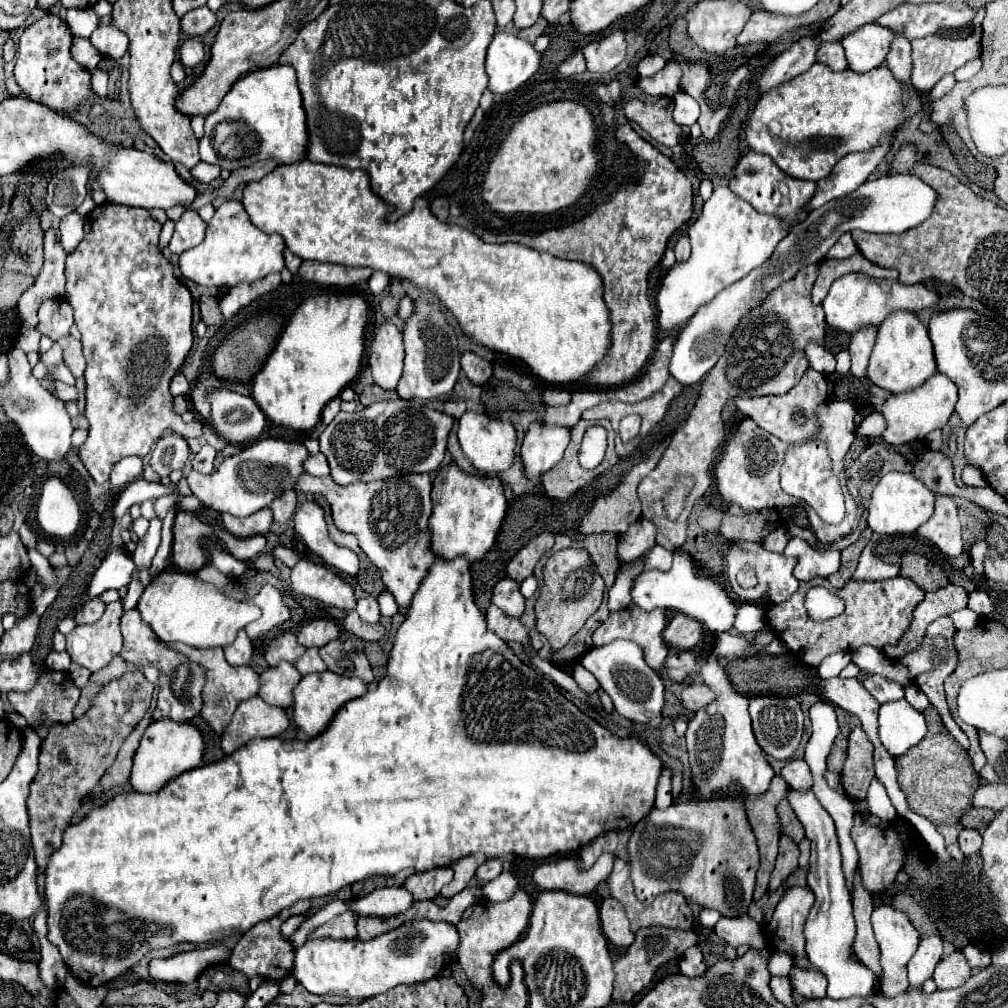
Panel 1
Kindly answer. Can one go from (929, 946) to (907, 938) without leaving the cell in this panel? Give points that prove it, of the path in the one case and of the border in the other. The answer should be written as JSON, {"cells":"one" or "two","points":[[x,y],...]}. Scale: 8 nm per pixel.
{"cells":"two","points":[[909,986],[909,979],[907,976],[908,961],[916,952],[921,937]]}

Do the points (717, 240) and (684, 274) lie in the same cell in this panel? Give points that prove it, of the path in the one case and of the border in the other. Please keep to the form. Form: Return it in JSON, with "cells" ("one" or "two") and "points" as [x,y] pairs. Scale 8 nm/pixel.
{"cells":"one","points":[[703,259]]}

